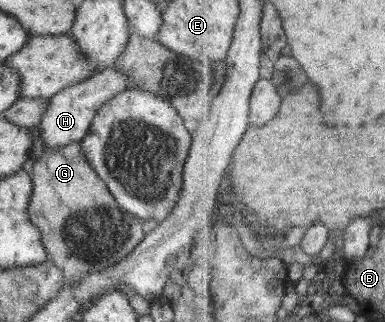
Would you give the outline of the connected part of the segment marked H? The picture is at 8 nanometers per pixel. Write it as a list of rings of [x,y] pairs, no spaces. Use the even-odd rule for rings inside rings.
[[[116,67],[108,68],[100,73],[92,73],[90,77],[80,81],[81,83],[69,86],[56,95],[53,95],[49,101],[42,119],[39,123],[40,141],[44,145],[44,150],[57,149],[64,147],[69,143],[81,141],[86,132],[90,129],[92,120],[108,100],[116,94],[128,88],[129,75],[123,74]]]

